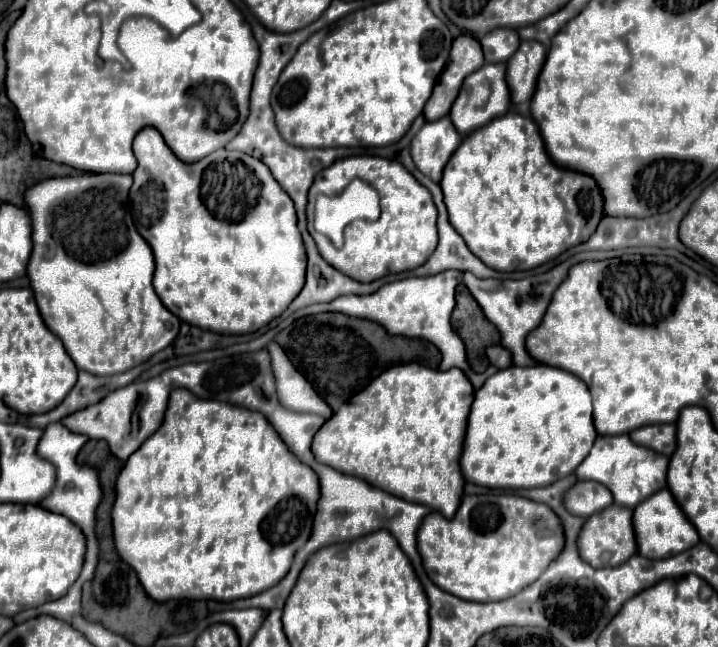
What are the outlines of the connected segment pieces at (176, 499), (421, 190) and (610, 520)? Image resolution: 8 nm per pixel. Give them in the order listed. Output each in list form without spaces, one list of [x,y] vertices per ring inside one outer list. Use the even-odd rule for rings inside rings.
[[[174,389],[170,393],[162,425],[136,449],[136,453],[130,455],[130,459],[124,463],[116,479],[116,501],[112,507],[114,547],[118,557],[136,571],[138,581],[144,587],[146,595],[158,603],[178,597],[214,599],[214,601],[234,601],[234,599],[252,597],[274,587],[278,581],[282,581],[282,577],[286,577],[294,553],[310,537],[318,493],[320,493],[318,477],[314,475],[314,471],[308,465],[302,465],[290,451],[286,451],[286,445],[282,445],[282,439],[278,437],[278,433],[274,433],[274,429],[270,427],[266,417],[262,417],[262,413],[254,413],[250,409],[242,409],[222,401],[202,401],[186,389]]]
[[[356,155],[338,159],[328,169],[320,171],[314,179],[310,193],[308,193],[308,231],[316,241],[318,253],[326,257],[326,261],[338,269],[340,273],[346,273],[350,279],[360,283],[370,283],[374,279],[380,279],[386,273],[398,273],[416,269],[418,265],[426,263],[430,253],[434,251],[434,245],[438,245],[438,233],[436,233],[436,207],[432,203],[432,197],[426,187],[422,187],[398,161],[390,161],[384,157],[370,157],[370,155]],[[352,179],[362,179],[370,183],[378,195],[380,195],[380,207],[382,215],[376,223],[354,223],[348,225],[344,231],[344,247],[334,249],[328,237],[322,237],[312,227],[312,215],[314,215],[314,199],[318,193],[334,195],[340,193]]]
[[[610,505],[604,511],[594,513],[584,521],[578,535],[578,555],[582,555],[582,561],[590,563],[592,567],[608,567],[608,565],[620,565],[622,561],[626,561],[626,557],[632,557],[634,553],[636,553],[636,541],[632,529],[632,509]]]

